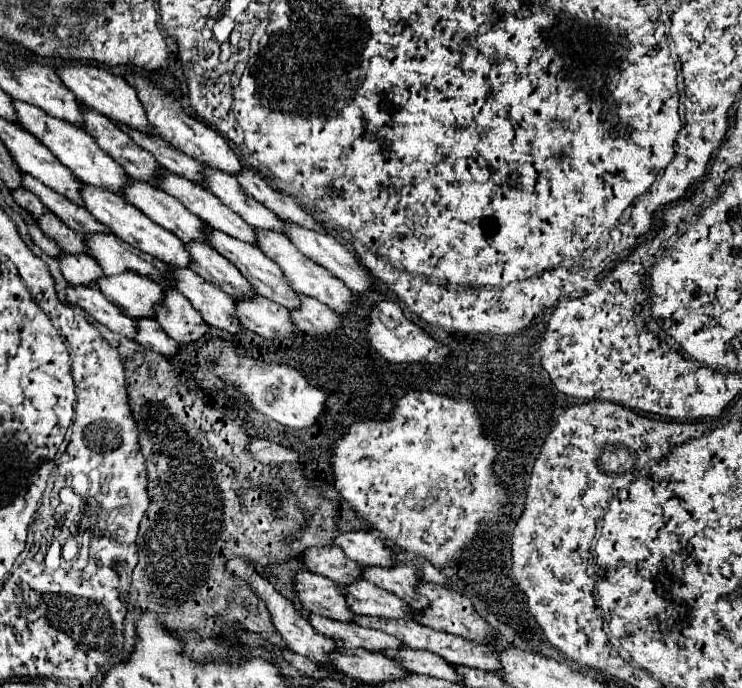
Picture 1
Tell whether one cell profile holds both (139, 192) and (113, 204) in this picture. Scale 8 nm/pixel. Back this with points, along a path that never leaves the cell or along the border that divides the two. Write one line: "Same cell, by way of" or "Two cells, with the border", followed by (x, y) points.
Two cells, with the border (122, 196), (130, 204), (136, 206), (138, 210), (141, 210), (150, 220), (172, 232), (172, 234), (175, 234), (186, 244)

